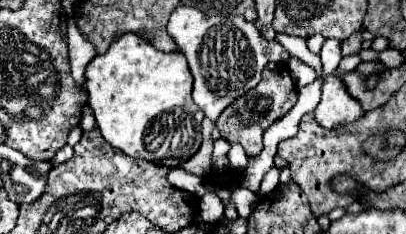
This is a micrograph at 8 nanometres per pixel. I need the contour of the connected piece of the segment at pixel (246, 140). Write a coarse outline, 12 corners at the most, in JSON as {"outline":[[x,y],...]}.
{"outline":[[286,63],[262,81],[216,125],[246,155],[262,151],[264,129],[296,103]]}

